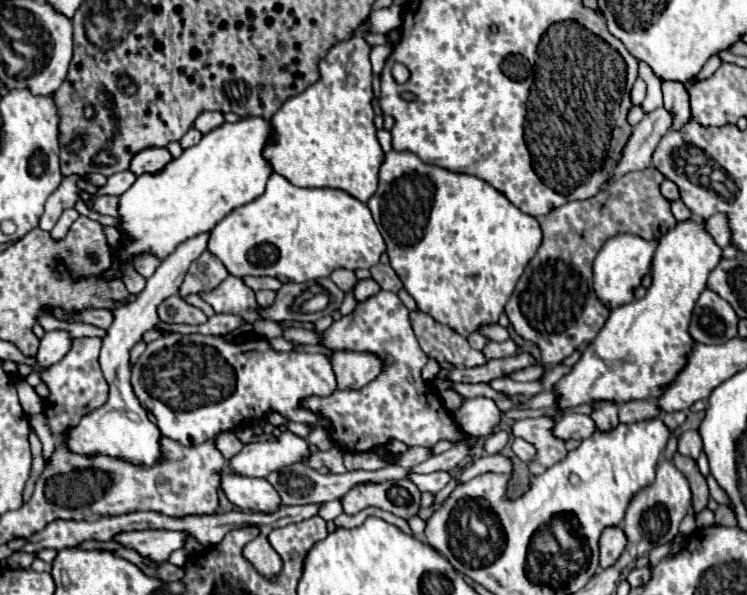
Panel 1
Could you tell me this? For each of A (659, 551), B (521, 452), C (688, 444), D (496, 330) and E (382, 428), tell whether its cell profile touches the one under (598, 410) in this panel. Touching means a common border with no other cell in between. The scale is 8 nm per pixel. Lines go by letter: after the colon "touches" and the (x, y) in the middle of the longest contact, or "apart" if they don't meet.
A: apart
B: apart
C: apart
D: apart
E: apart

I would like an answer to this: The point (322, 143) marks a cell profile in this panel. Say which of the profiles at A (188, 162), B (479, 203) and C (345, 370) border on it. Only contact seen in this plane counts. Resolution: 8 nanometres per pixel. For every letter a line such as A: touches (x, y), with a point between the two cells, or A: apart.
A: touches (267, 145)
B: touches (378, 178)
C: apart

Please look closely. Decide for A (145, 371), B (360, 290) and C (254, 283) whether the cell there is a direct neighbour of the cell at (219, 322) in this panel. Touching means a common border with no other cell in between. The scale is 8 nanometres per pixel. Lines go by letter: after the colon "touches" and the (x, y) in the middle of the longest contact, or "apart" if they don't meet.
A: touches (194, 333)
B: apart
C: apart

